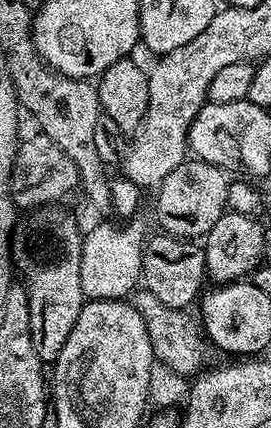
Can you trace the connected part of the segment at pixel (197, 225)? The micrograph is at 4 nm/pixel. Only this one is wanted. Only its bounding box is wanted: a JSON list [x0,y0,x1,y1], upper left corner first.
[154,157,228,241]

